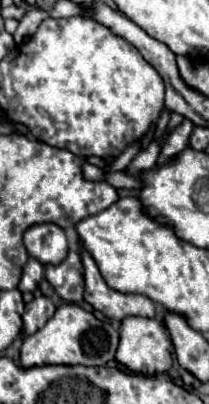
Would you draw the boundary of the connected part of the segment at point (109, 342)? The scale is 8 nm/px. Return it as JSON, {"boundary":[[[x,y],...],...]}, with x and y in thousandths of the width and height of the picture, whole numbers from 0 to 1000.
{"boundary":[[[301,750],[206,814],[120,834],[100,859],[100,908],[206,903],[407,903],[483,908],[541,894],[569,849],[569,824],[541,804],[474,795],[445,775],[407,770],[368,750]]]}

